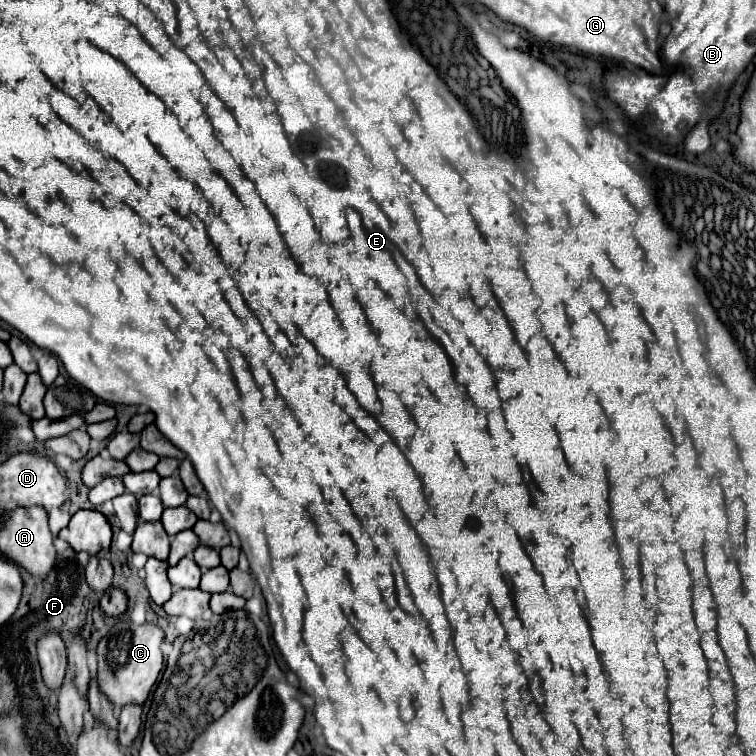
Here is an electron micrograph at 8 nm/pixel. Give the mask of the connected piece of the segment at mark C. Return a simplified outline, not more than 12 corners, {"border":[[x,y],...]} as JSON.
{"border":[[157,625],[99,641],[97,681],[115,713],[143,705],[163,669]]}

